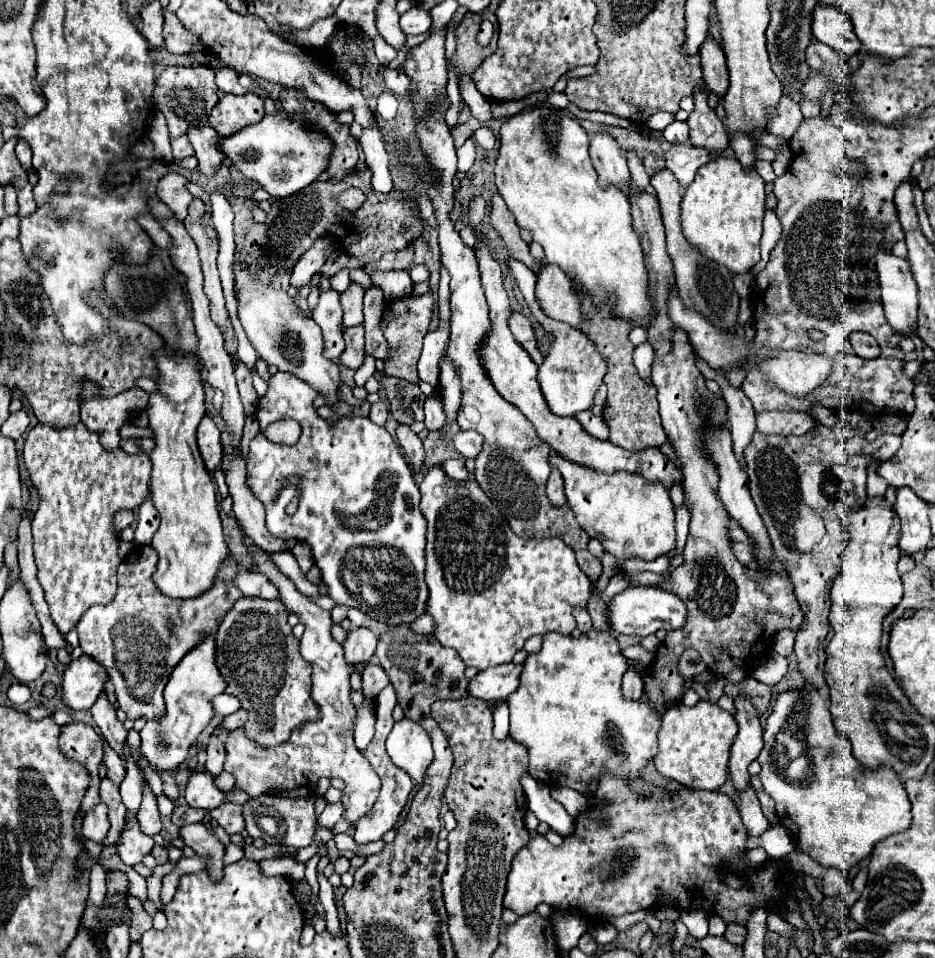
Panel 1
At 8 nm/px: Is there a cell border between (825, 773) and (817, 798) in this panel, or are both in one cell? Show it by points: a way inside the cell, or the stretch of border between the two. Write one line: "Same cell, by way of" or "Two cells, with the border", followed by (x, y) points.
Same cell, by way of (824, 787)

